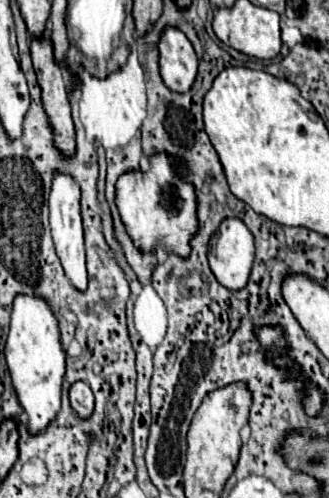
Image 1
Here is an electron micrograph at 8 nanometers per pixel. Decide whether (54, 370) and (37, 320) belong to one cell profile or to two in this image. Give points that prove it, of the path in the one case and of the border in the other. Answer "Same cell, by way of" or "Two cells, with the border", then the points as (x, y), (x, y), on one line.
Same cell, by way of (44, 345)

